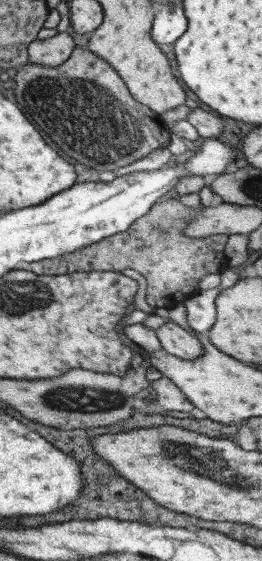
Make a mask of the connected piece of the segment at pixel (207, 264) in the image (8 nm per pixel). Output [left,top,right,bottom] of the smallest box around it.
[19,197,229,309]

